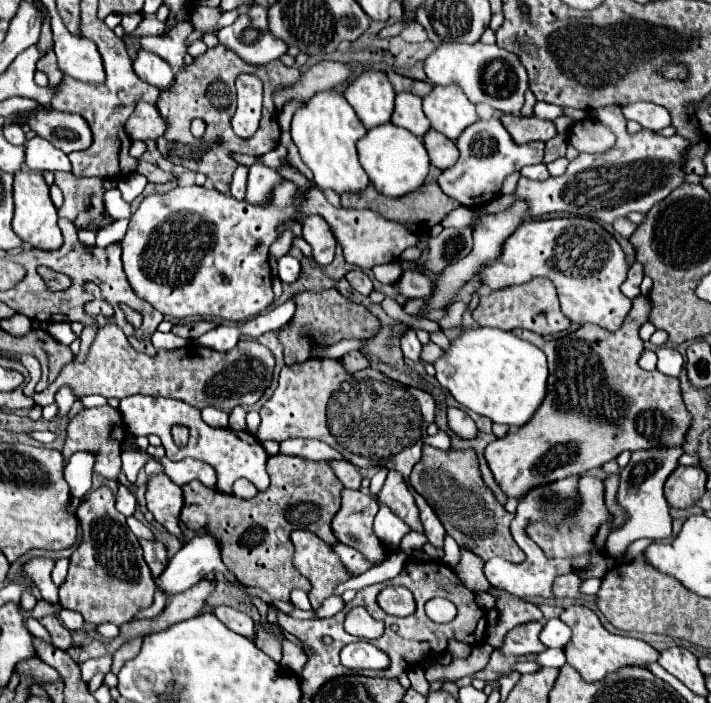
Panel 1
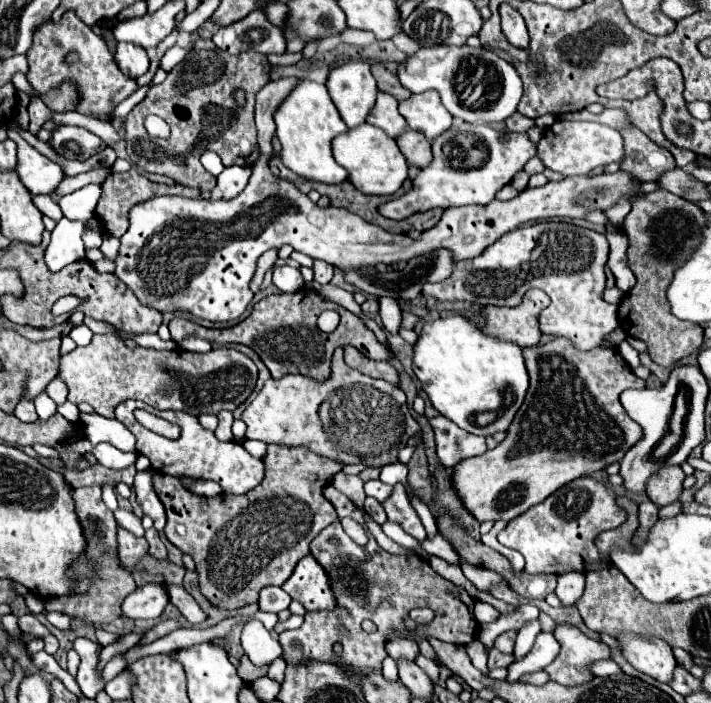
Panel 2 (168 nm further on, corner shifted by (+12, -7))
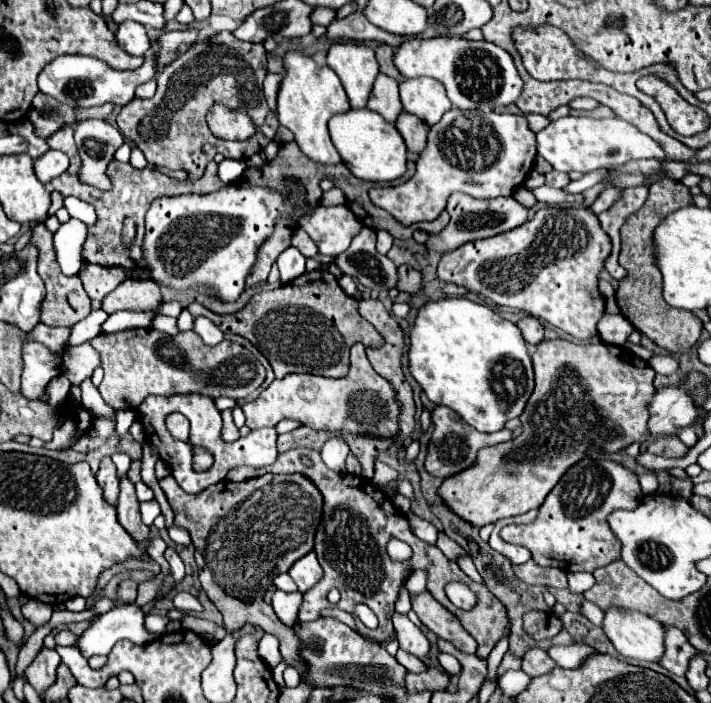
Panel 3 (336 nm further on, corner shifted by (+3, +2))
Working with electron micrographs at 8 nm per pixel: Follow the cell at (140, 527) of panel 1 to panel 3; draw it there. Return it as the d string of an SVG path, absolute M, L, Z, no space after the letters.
M153 499L153 501L145 501L141 503L141 517L143 517L143 523L145 525L153 525L153 519L161 513L159 509L159 503Z

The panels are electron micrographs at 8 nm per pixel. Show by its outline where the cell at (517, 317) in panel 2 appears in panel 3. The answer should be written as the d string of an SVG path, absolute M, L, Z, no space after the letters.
M525 317L525 319L521 319L521 321L517 323L517 327L521 329L521 335L523 335L523 339L525 339L527 343L537 345L537 343L543 341L543 325L541 325L537 319Z

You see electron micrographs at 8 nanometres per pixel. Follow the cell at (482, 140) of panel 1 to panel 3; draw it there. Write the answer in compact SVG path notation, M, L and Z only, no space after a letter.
M451 109L429 129L427 145L415 163L415 175L395 187L373 187L369 189L369 197L373 205L387 209L401 225L435 221L453 191L463 191L477 199L513 195L531 173L535 155L535 133L529 131L523 115Z

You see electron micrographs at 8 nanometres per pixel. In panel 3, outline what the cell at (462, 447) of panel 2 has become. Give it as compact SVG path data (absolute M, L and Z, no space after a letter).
M437 405L431 411L431 421L435 425L435 431L433 431L431 441L427 445L425 471L429 471L429 475L439 477L439 479L447 479L451 475L457 475L463 469L467 469L469 465L473 465L479 449L513 439L513 431L509 431L509 429L501 429L497 433L479 433L471 425L465 425L465 421L461 421L461 417L457 417L457 413L453 413L453 409L443 407L443 405Z

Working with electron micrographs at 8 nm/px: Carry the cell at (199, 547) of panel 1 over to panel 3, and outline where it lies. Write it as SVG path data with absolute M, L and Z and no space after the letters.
M117 605L109 613L97 617L79 637L77 647L85 659L93 655L107 655L117 641L131 641L145 645L157 635L147 633L143 625L143 611L137 605Z

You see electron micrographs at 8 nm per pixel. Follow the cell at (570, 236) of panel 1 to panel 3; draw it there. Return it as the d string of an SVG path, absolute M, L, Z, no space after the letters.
M541 207L535 211L533 219L525 221L521 227L507 233L495 235L491 239L469 241L449 253L441 255L437 275L445 283L455 283L467 287L473 293L479 293L491 299L497 305L513 307L525 311L537 319L543 319L565 333L573 335L579 341L597 337L597 323L605 315L605 299L597 289L599 273L611 251L609 235L601 229L597 215L589 207Z

